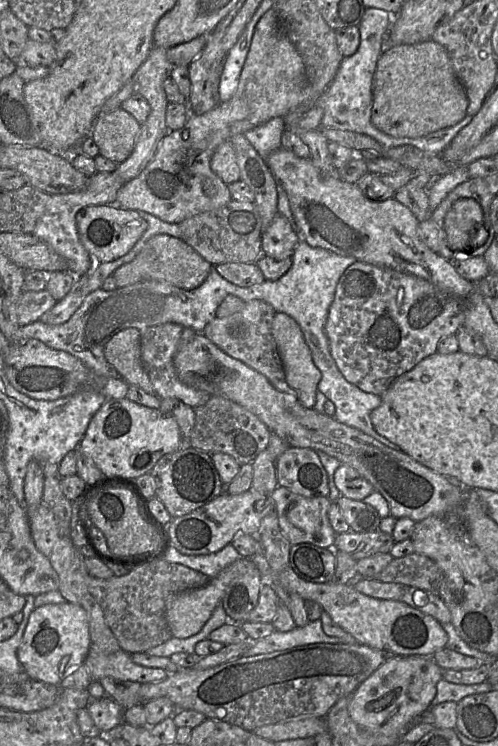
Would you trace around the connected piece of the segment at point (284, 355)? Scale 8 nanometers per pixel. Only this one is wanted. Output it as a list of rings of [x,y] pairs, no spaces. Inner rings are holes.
[[[276,313],[272,323],[272,334],[282,361],[286,382],[297,392],[298,400],[305,408],[314,409],[322,373],[313,362],[311,350],[305,342],[299,324],[285,313]]]

